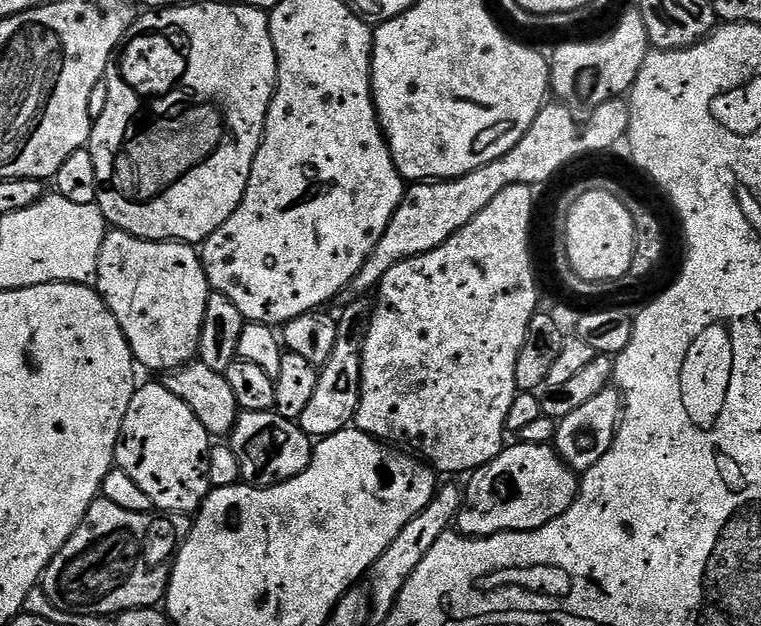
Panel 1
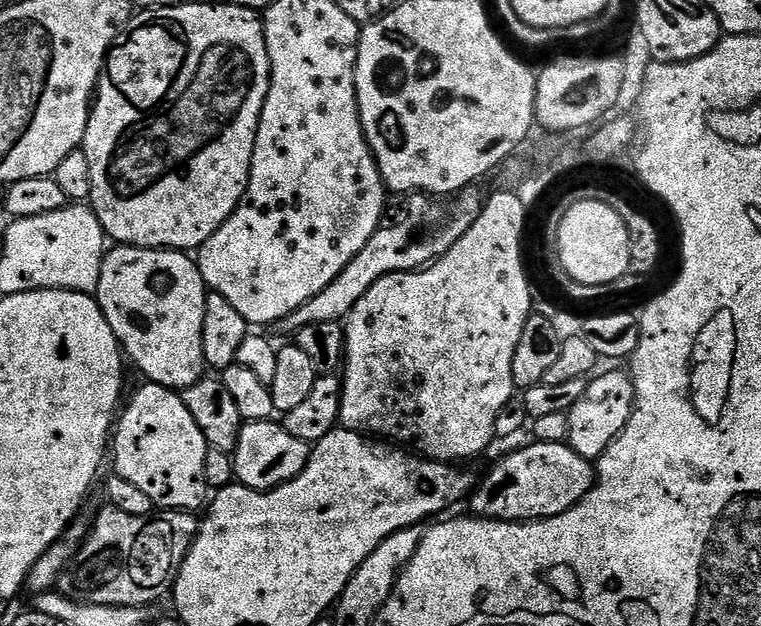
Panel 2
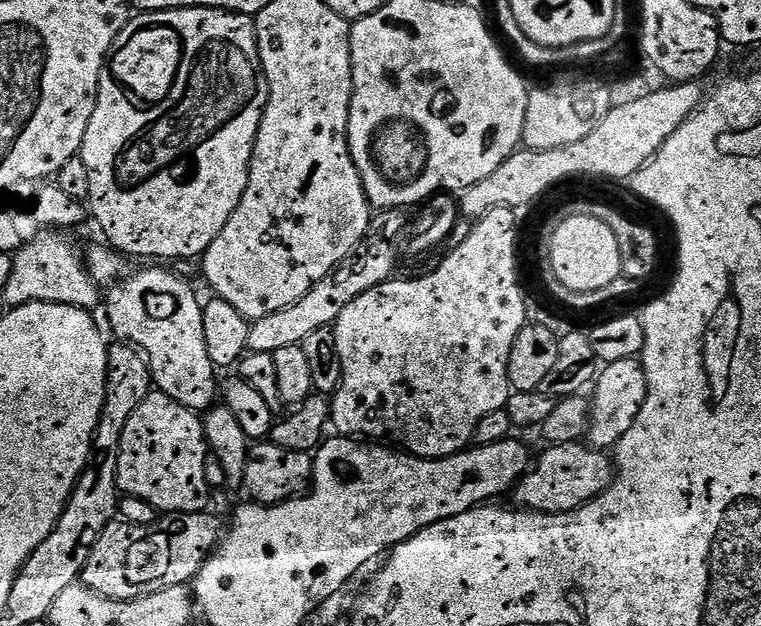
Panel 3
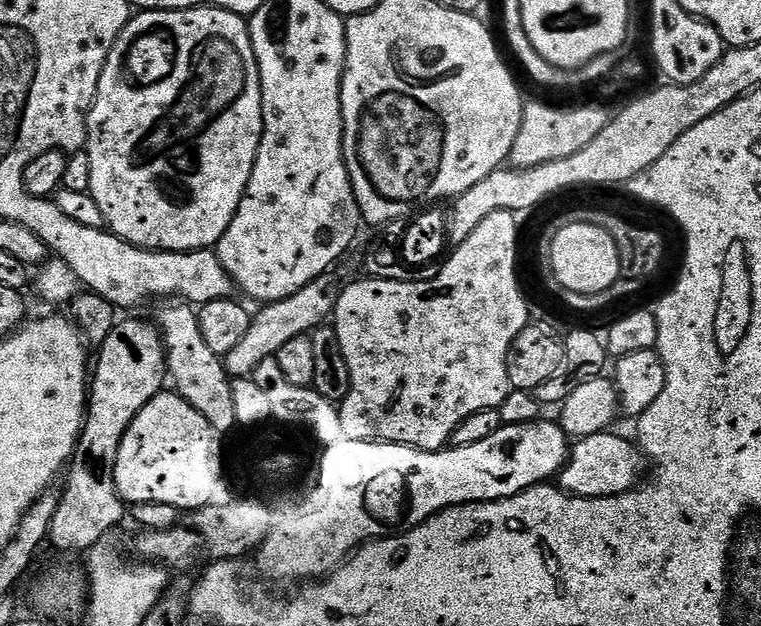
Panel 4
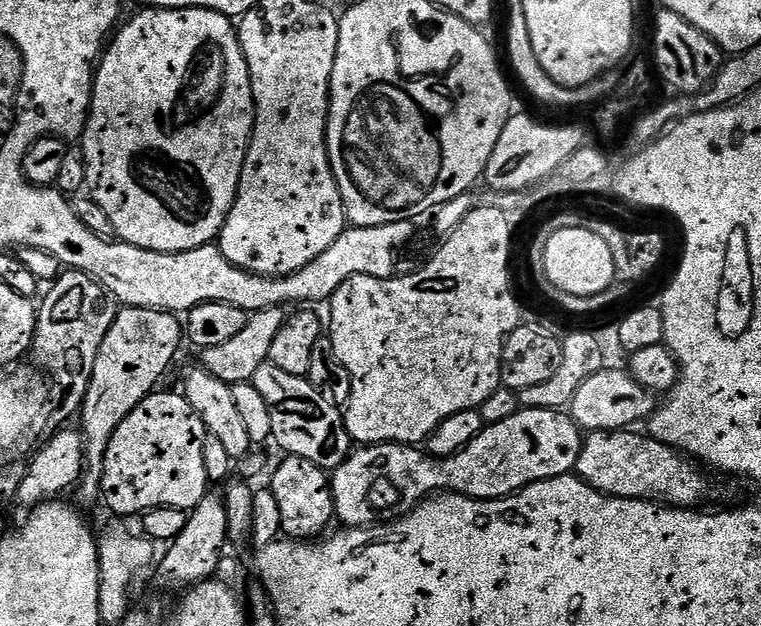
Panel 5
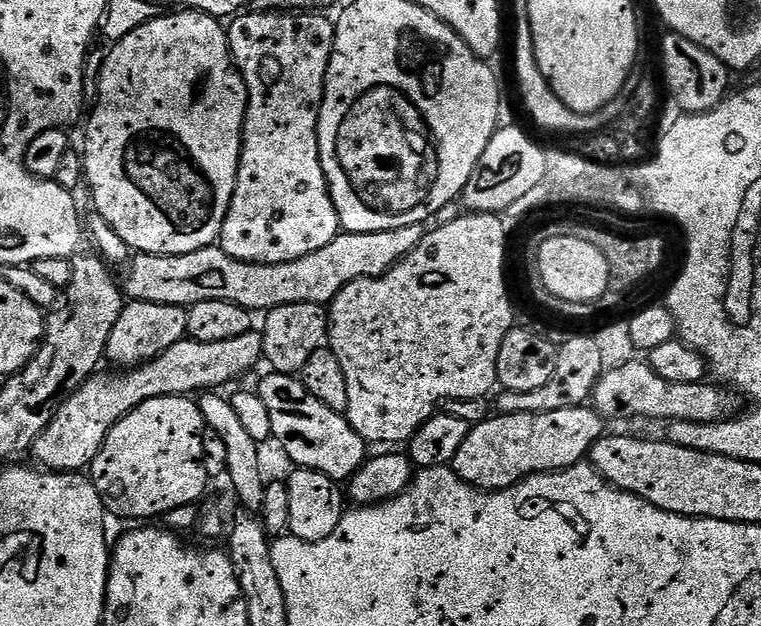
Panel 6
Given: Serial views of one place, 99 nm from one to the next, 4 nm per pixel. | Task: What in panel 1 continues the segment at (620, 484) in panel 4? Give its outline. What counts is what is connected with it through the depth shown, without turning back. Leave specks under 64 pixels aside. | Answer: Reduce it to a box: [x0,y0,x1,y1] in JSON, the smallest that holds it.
[454,442,580,536]

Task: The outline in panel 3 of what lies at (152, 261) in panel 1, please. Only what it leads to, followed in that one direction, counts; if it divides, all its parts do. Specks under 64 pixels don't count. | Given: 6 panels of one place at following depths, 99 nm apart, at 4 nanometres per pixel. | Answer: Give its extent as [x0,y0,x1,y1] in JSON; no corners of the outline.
[107,267,218,414]

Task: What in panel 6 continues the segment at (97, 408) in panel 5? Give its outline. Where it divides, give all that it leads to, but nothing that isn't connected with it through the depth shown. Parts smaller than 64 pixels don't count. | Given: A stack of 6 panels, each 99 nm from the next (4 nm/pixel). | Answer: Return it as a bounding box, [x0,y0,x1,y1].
[106,300,188,369]

